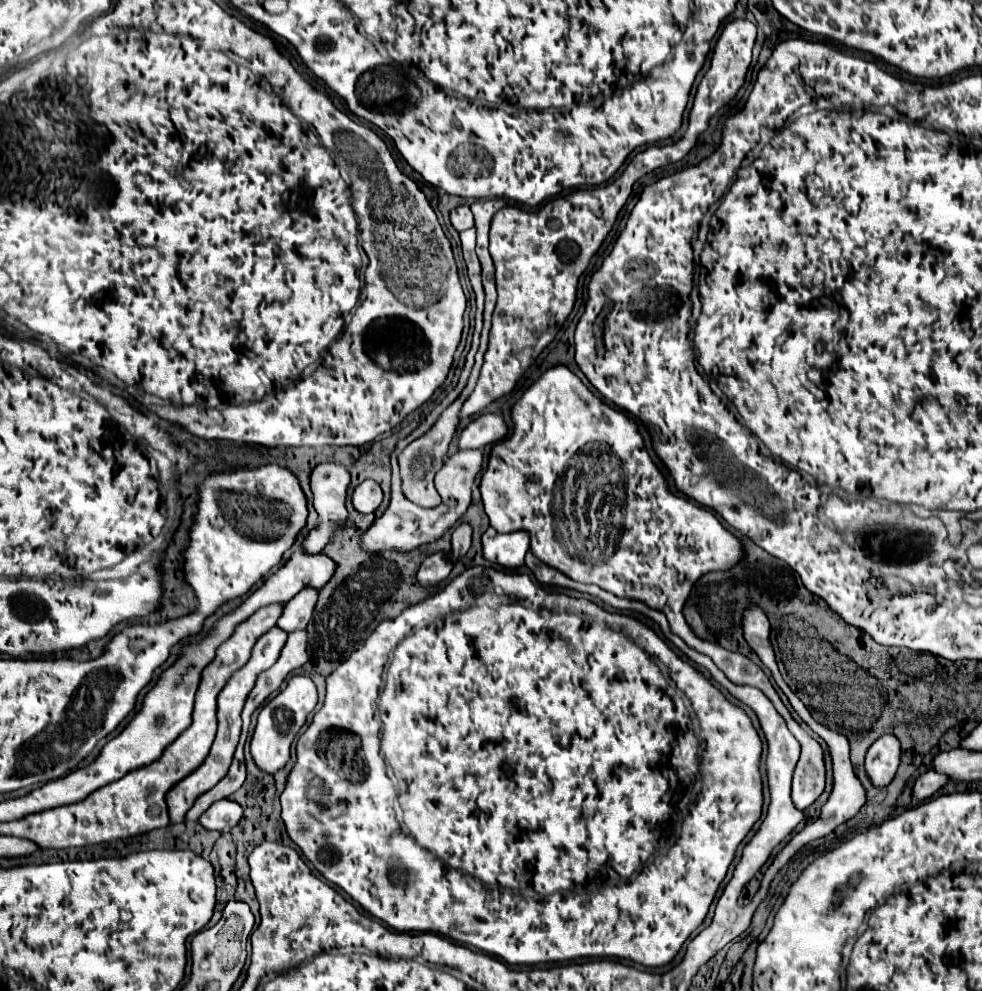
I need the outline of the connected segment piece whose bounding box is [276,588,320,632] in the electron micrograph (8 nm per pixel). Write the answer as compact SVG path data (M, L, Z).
M304 588L302 592L298 592L298 596L288 600L288 604L286 604L276 626L286 630L286 632L306 628L308 622L312 620L312 610L314 610L314 604L318 602L318 592L320 590Z

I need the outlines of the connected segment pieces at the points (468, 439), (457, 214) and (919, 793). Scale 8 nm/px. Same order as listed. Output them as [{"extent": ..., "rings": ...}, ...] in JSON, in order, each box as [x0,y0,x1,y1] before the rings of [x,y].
[{"extent":[460,414,508,448],"rings":[[[482,414],[472,420],[460,434],[460,448],[484,448],[506,438],[508,426],[500,414]]]},{"extent":[450,206,474,232],"rings":[[[458,206],[456,210],[450,212],[450,222],[452,226],[462,232],[462,230],[468,230],[468,228],[474,228],[474,218],[472,218],[472,210],[470,206]]]},{"extent":[914,768,950,800],"rings":[[[932,768],[928,772],[924,772],[916,784],[914,784],[914,798],[918,800],[926,800],[932,794],[936,794],[940,788],[944,788],[950,782],[948,776],[942,776],[940,772],[934,772]]]}]

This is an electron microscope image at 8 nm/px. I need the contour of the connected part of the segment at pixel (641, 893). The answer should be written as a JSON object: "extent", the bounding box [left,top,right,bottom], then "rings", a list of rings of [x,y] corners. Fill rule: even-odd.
{"extent":[280,566,764,968],"rings":[[[470,566],[470,568],[466,568],[466,570],[464,570],[464,572],[462,572],[462,574],[460,574],[460,576],[456,576],[456,578],[454,578],[454,580],[450,580],[450,582],[448,582],[448,584],[446,584],[446,586],[442,586],[442,588],[440,588],[440,590],[438,590],[438,592],[434,592],[434,594],[430,594],[430,596],[428,596],[428,598],[424,598],[424,600],[422,600],[422,602],[418,602],[418,604],[414,604],[414,606],[410,606],[410,608],[406,608],[406,610],[404,610],[404,612],[402,612],[402,614],[400,614],[400,616],[396,616],[396,618],[394,618],[394,620],[384,620],[384,622],[382,622],[382,624],[378,624],[378,628],[374,628],[374,632],[372,632],[372,634],[370,634],[370,636],[368,636],[368,638],[366,638],[366,644],[364,644],[364,646],[362,646],[362,648],[358,648],[358,650],[356,650],[356,652],[352,652],[352,654],[350,654],[350,656],[352,656],[352,658],[348,658],[348,660],[346,660],[346,662],[342,662],[342,664],[340,664],[340,666],[338,666],[338,668],[336,668],[336,670],[334,670],[334,672],[332,672],[332,674],[330,674],[330,676],[328,676],[328,678],[326,678],[326,698],[324,698],[324,706],[322,706],[322,708],[320,708],[320,710],[318,710],[318,712],[316,712],[316,714],[314,714],[314,720],[312,720],[312,724],[310,724],[310,726],[308,726],[308,728],[306,728],[306,732],[304,732],[304,734],[302,734],[302,736],[300,736],[300,738],[298,738],[298,742],[296,742],[296,764],[294,764],[294,766],[292,766],[292,770],[290,770],[290,774],[288,774],[288,780],[286,780],[286,788],[284,788],[284,792],[282,792],[282,796],[280,796],[280,804],[282,804],[282,820],[284,820],[284,824],[286,824],[286,832],[288,832],[288,836],[290,836],[290,840],[292,840],[292,842],[294,842],[294,844],[298,844],[298,848],[300,848],[300,850],[302,850],[302,854],[304,854],[304,856],[306,856],[306,860],[310,860],[310,862],[312,862],[312,866],[314,866],[314,868],[316,868],[316,870],[318,870],[318,872],[320,872],[320,874],[322,874],[322,876],[324,876],[324,878],[326,878],[326,880],[328,880],[328,882],[332,882],[332,884],[334,884],[334,886],[338,886],[338,888],[342,888],[342,890],[344,890],[344,892],[346,892],[346,894],[348,894],[348,896],[350,896],[350,898],[352,898],[352,900],[354,900],[354,902],[358,902],[358,904],[360,904],[360,906],[362,906],[362,908],[364,908],[364,910],[366,910],[366,912],[368,912],[368,914],[370,914],[370,916],[374,916],[374,918],[378,918],[378,920],[382,920],[382,922],[384,922],[384,924],[388,924],[388,926],[390,926],[390,928],[394,928],[394,930],[398,930],[398,932],[434,932],[434,934],[442,934],[442,936],[448,936],[448,938],[452,938],[452,940],[456,940],[456,942],[460,942],[460,944],[466,944],[466,946],[472,946],[472,948],[476,948],[476,950],[484,950],[484,952],[488,952],[488,954],[494,954],[494,956],[498,956],[498,958],[502,958],[502,960],[504,960],[504,962],[508,962],[508,964],[526,964],[526,966],[528,966],[528,964],[546,964],[546,962],[568,962],[568,960],[576,960],[576,958],[616,958],[616,960],[626,960],[626,962],[634,962],[634,964],[640,964],[640,966],[646,966],[646,968],[660,968],[660,966],[666,966],[666,964],[670,964],[670,962],[672,962],[672,960],[674,960],[674,958],[676,958],[676,954],[678,954],[678,952],[680,952],[680,948],[682,948],[682,944],[684,944],[684,942],[686,942],[686,940],[688,940],[688,936],[690,936],[690,934],[692,934],[692,932],[694,932],[694,930],[696,930],[696,928],[698,928],[698,926],[700,926],[700,924],[702,924],[702,922],[704,922],[704,918],[706,918],[706,914],[708,914],[708,908],[710,908],[710,904],[712,904],[712,900],[714,900],[714,894],[716,894],[716,890],[718,890],[718,886],[720,886],[720,884],[722,884],[722,880],[724,880],[724,876],[726,876],[726,870],[728,870],[728,866],[730,866],[730,862],[732,862],[732,858],[734,858],[734,852],[736,852],[736,848],[738,848],[738,844],[740,844],[740,842],[742,842],[742,840],[744,840],[744,838],[746,838],[746,834],[748,834],[748,832],[750,832],[750,828],[752,828],[752,824],[754,824],[754,822],[756,822],[756,820],[758,820],[758,818],[760,818],[760,814],[762,814],[762,802],[764,802],[764,798],[762,798],[762,776],[760,776],[760,756],[762,756],[762,740],[760,740],[760,736],[758,736],[758,732],[756,732],[756,728],[754,728],[754,724],[752,724],[752,720],[750,720],[750,718],[748,718],[748,714],[746,714],[746,712],[744,712],[744,710],[742,710],[742,708],[740,708],[740,706],[736,706],[736,704],[732,704],[732,702],[730,702],[730,700],[728,700],[728,698],[726,698],[726,696],[724,696],[724,694],[722,694],[722,692],[720,692],[720,690],[718,690],[718,688],[714,688],[714,686],[712,686],[712,682],[710,682],[710,680],[708,680],[708,678],[706,678],[706,676],[704,676],[704,674],[702,674],[702,672],[700,672],[700,670],[696,670],[696,668],[694,668],[694,666],[692,666],[692,664],[688,664],[688,662],[686,662],[686,660],[682,660],[682,658],[680,658],[680,656],[678,656],[678,654],[676,654],[676,652],[674,652],[674,650],[672,650],[672,648],[670,648],[670,646],[668,646],[668,644],[666,644],[666,642],[664,642],[664,640],[662,640],[662,638],[660,638],[660,636],[658,636],[658,634],[656,634],[656,632],[654,632],[654,630],[652,630],[652,628],[650,628],[650,626],[646,626],[646,624],[644,624],[644,622],[640,622],[640,620],[636,620],[636,618],[632,618],[632,616],[624,616],[624,614],[616,614],[616,612],[604,612],[604,610],[602,610],[602,608],[600,608],[600,606],[596,606],[596,604],[594,604],[594,602],[590,602],[590,600],[588,600],[588,602],[586,602],[586,600],[576,600],[576,602],[578,602],[578,604],[576,604],[576,606],[578,606],[578,608],[582,608],[582,610],[568,610],[568,608],[570,608],[570,604],[572,604],[572,600],[570,600],[570,596],[568,596],[568,598],[566,598],[566,594],[560,594],[560,592],[554,592],[554,590],[546,590],[546,588],[544,588],[544,586],[540,586],[540,584],[536,584],[536,582],[534,582],[534,580],[532,580],[532,578],[530,578],[530,576],[528,576],[528,574],[518,574],[518,572],[510,572],[510,570],[498,570],[498,568],[494,568],[494,566]],[[480,598],[492,598],[492,602],[494,602],[494,604],[492,604],[492,606],[482,606],[482,604],[476,604],[476,600],[480,600]],[[658,662],[662,662],[662,664],[664,664],[664,666],[666,666],[666,668],[668,668],[668,674],[664,674],[664,672],[662,672],[662,668],[660,668],[660,666],[658,666]],[[678,690],[682,690],[682,694],[688,694],[688,698],[690,698],[690,702],[692,702],[692,708],[694,708],[694,712],[696,712],[696,720],[698,720],[698,724],[700,724],[700,726],[702,726],[702,742],[704,742],[704,744],[702,744],[702,760],[700,760],[700,756],[698,756],[698,750],[700,750],[700,740],[698,740],[698,738],[696,738],[696,736],[694,736],[694,732],[692,732],[692,730],[690,730],[690,728],[688,728],[688,726],[690,726],[690,722],[692,722],[692,720],[690,720],[690,714],[688,714],[688,708],[686,708],[686,704],[684,704],[684,700],[682,700],[682,694],[678,694]],[[384,722],[386,722],[386,728],[384,728],[384,730],[382,730],[382,734],[380,734],[380,726],[382,726],[382,724],[384,724]],[[368,738],[378,738],[378,740],[380,740],[380,754],[382,754],[382,756],[380,756],[380,754],[378,754],[378,756],[376,756],[376,748],[374,748],[374,750],[366,750],[366,748],[370,748],[370,740],[368,740]],[[314,740],[318,740],[318,760],[320,760],[320,762],[318,762],[318,772],[314,772]],[[698,760],[700,760],[700,774],[702,774],[702,790],[700,790],[700,794],[698,794],[698,798],[696,798],[696,802],[694,802],[694,806],[690,806],[690,802],[688,802],[688,808],[690,808],[690,818],[686,818],[686,822],[684,822],[684,826],[682,826],[682,832],[680,832],[680,836],[678,836],[678,838],[676,838],[676,828],[678,828],[678,824],[676,824],[676,822],[678,822],[678,818],[680,818],[680,814],[684,814],[684,816],[686,816],[686,812],[684,812],[684,810],[682,810],[682,808],[680,808],[680,802],[682,802],[682,800],[680,800],[680,798],[688,798],[688,800],[690,800],[690,794],[692,794],[692,790],[694,790],[694,784],[696,784],[696,776],[698,776]],[[360,762],[364,762],[364,764],[366,764],[366,766],[364,766],[364,768],[366,768],[366,774],[362,774],[362,776],[360,776],[360,770],[358,770],[358,768],[360,768]],[[312,780],[314,780],[314,792],[322,792],[322,800],[314,800],[314,792],[308,792],[308,786],[310,786],[310,782],[312,782]],[[740,798],[746,798],[746,804],[744,804],[744,806],[740,806]]]}

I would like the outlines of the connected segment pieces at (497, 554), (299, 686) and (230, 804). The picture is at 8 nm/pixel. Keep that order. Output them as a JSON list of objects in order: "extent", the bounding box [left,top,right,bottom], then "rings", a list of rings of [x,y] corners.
[{"extent":[482,528,530,568],"rings":[[[488,528],[482,536],[482,546],[488,562],[504,568],[518,568],[524,564],[524,556],[530,548],[530,536],[522,530],[502,534],[494,528]]]},{"extent":[250,676,318,774],"rings":[[[292,676],[286,688],[280,690],[270,702],[262,706],[258,714],[258,724],[250,742],[250,752],[260,770],[274,774],[276,770],[286,766],[286,762],[290,760],[290,744],[298,734],[298,730],[304,726],[306,716],[316,708],[316,702],[318,702],[318,694],[316,694],[314,682],[306,676]]]},{"extent":[200,800,244,832],"rings":[[[220,800],[216,804],[212,804],[202,816],[200,816],[200,824],[208,830],[218,830],[218,832],[224,832],[224,830],[230,830],[234,828],[240,818],[242,818],[244,810],[238,802],[234,800]]]}]

